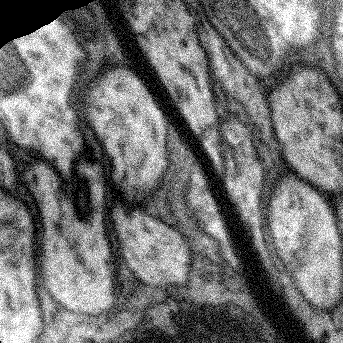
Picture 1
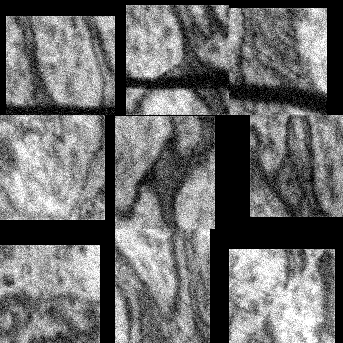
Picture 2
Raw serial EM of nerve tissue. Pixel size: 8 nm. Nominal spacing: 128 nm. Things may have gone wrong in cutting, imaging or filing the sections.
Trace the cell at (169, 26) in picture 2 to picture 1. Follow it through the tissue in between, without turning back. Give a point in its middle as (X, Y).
(311, 125)

